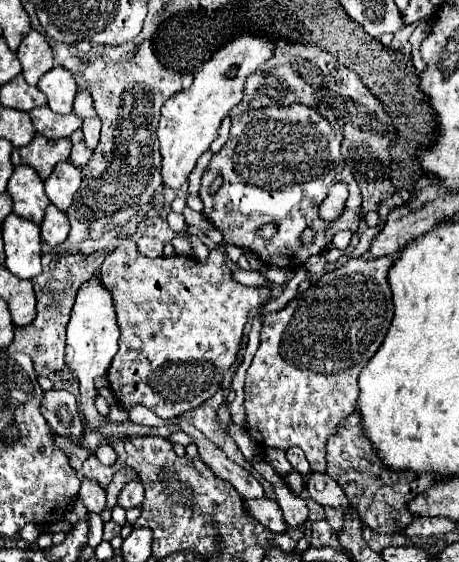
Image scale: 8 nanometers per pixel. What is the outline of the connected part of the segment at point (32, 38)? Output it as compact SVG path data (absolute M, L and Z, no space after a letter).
M30 31L16 51L22 63L22 75L28 85L36 85L52 69L52 47L38 31Z

